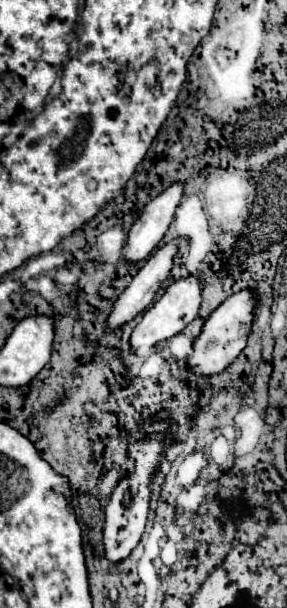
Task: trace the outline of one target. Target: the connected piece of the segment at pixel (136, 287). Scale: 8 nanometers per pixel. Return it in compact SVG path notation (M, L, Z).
M170 242L164 248L156 250L156 254L150 256L150 260L146 260L146 264L138 270L130 286L114 302L112 312L104 322L108 332L118 330L126 322L132 322L138 314L146 310L146 306L152 304L162 282L170 274L174 254L176 254L176 244Z

